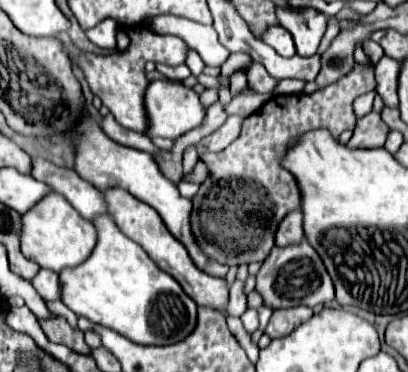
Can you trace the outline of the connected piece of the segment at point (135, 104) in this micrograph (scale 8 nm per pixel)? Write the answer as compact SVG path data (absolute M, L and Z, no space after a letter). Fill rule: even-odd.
M131 27L125 31L131 41L129 47L125 51L115 51L111 55L95 55L95 53L79 51L71 43L67 33L59 33L55 37L63 43L63 49L67 51L71 63L83 71L91 93L103 101L103 105L113 113L115 121L119 125L123 125L125 129L145 133L147 117L145 117L145 109L143 109L143 93L149 85L149 81L145 79L145 63L163 61L165 65L181 65L181 63L185 63L187 45L185 45L185 41L181 41L175 35L157 35L145 27Z

